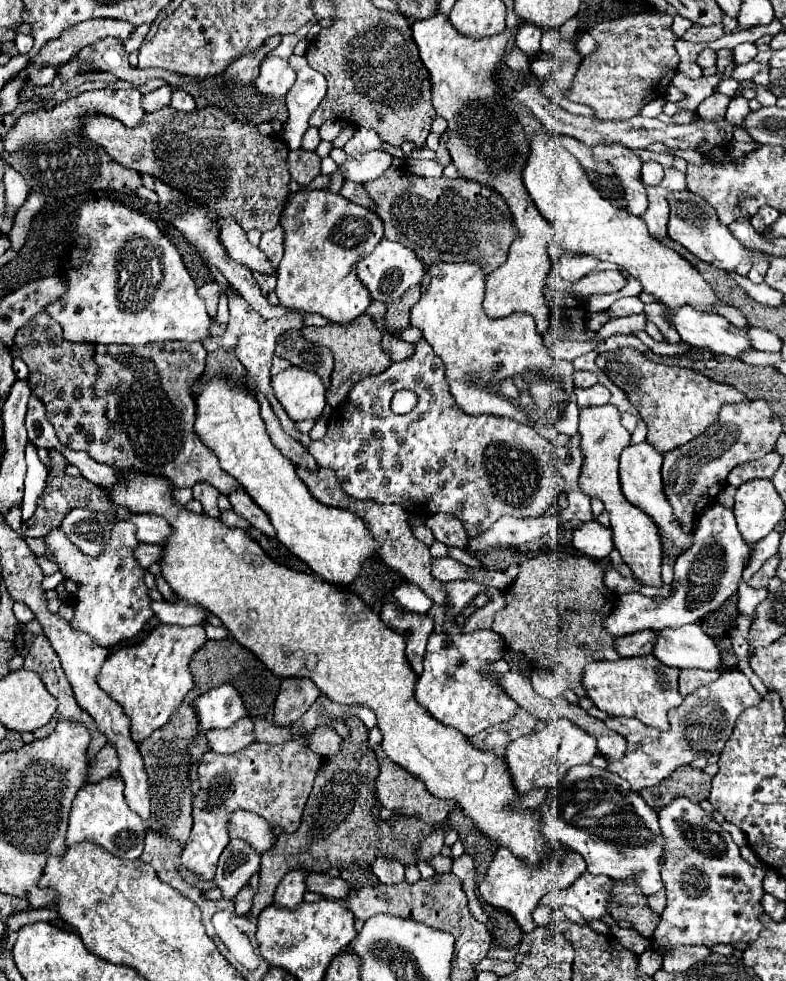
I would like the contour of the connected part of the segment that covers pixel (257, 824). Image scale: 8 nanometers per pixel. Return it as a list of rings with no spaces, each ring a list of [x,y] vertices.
[[[233,811],[227,825],[229,837],[243,837],[245,841],[253,843],[257,853],[265,853],[273,845],[273,833],[269,823],[251,811]]]

